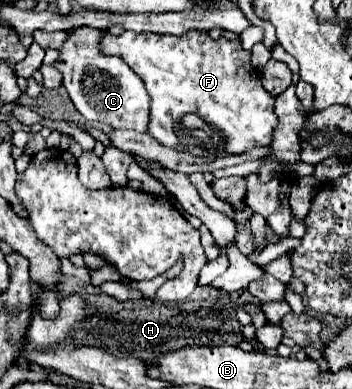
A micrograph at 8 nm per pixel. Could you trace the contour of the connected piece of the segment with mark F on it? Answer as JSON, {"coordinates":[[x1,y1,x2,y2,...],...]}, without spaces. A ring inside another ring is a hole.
{"coordinates":[[191,29,179,37,133,31,113,35,109,31,103,31,99,39,99,51,103,55,121,57,143,79,145,89,151,97,147,133,161,145,201,157,239,155,255,145,271,145,273,129,277,125,277,115,273,113,275,97,261,87,257,69,249,63,251,53,245,51,237,39,211,39,207,31,197,29]]}

